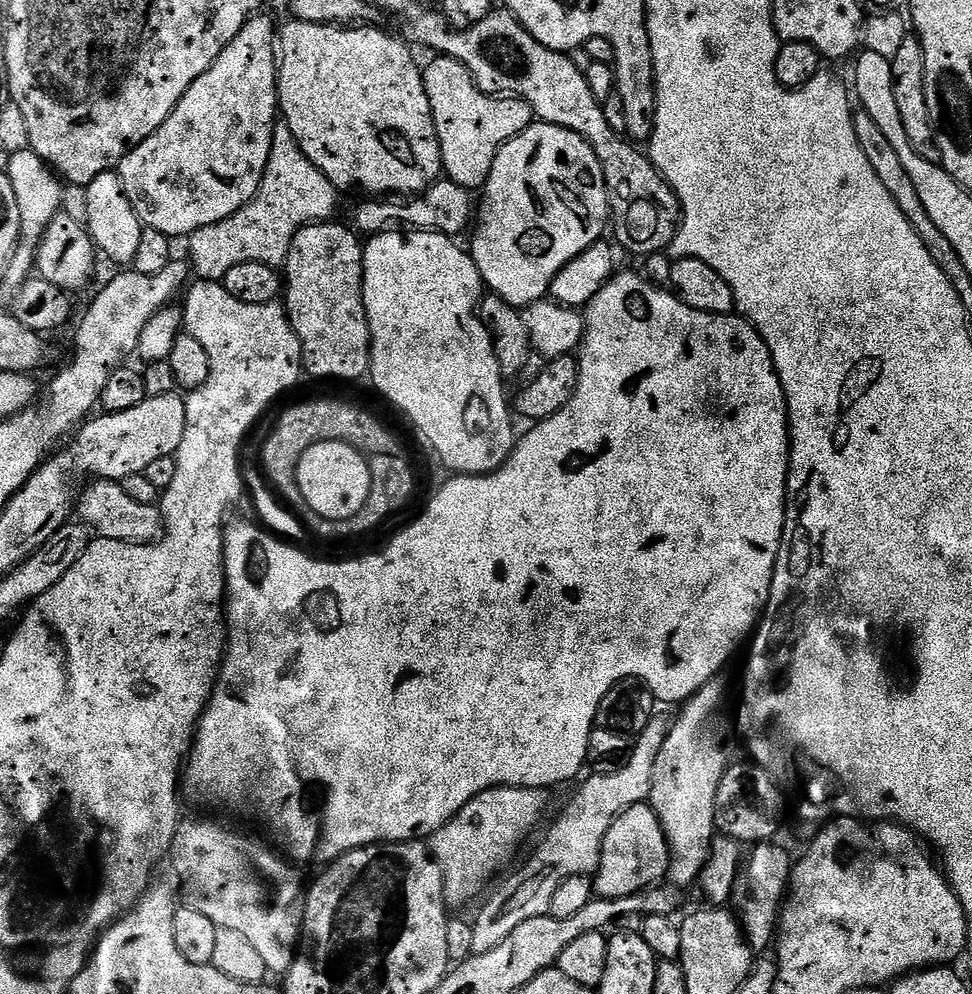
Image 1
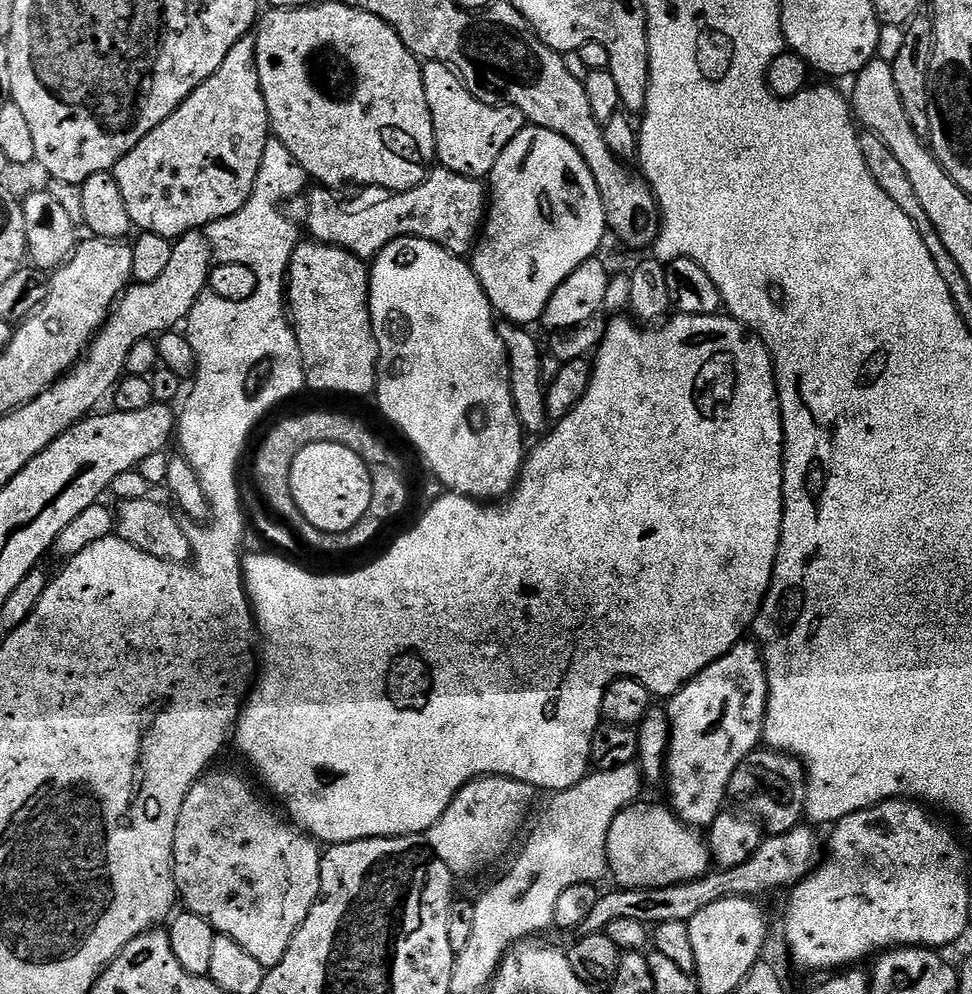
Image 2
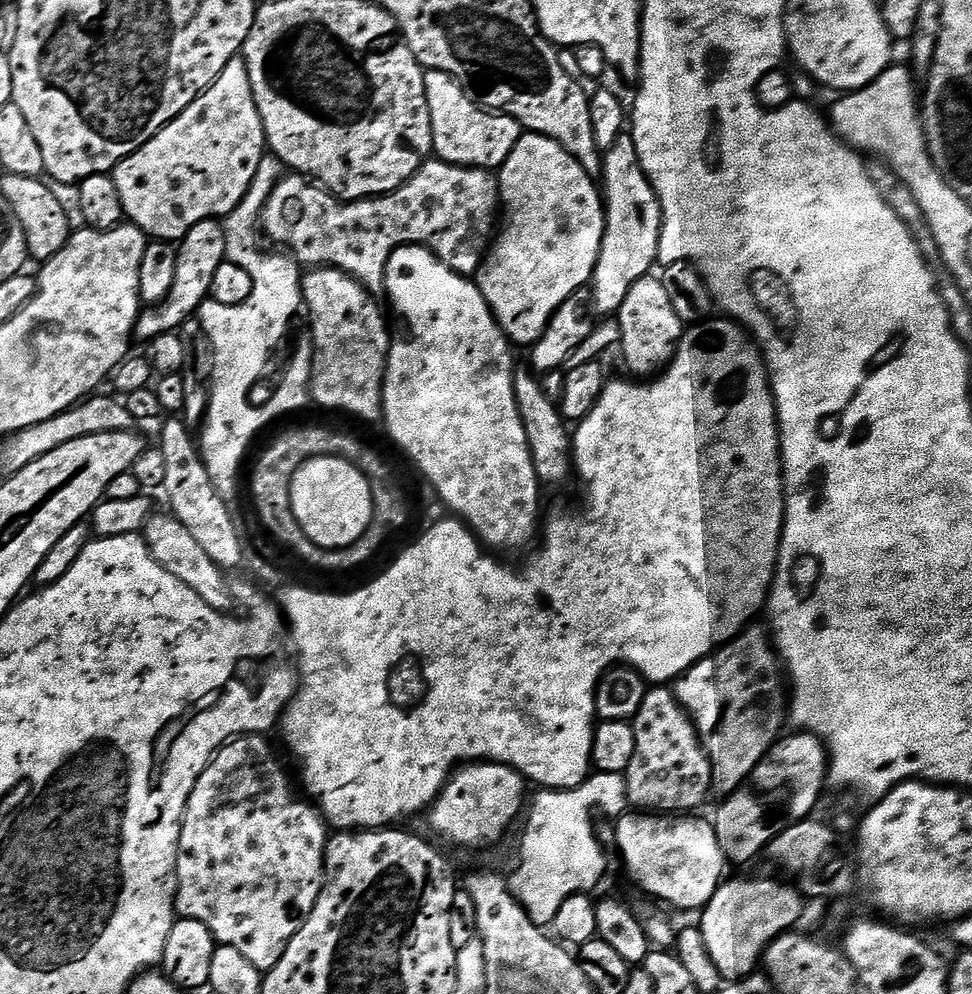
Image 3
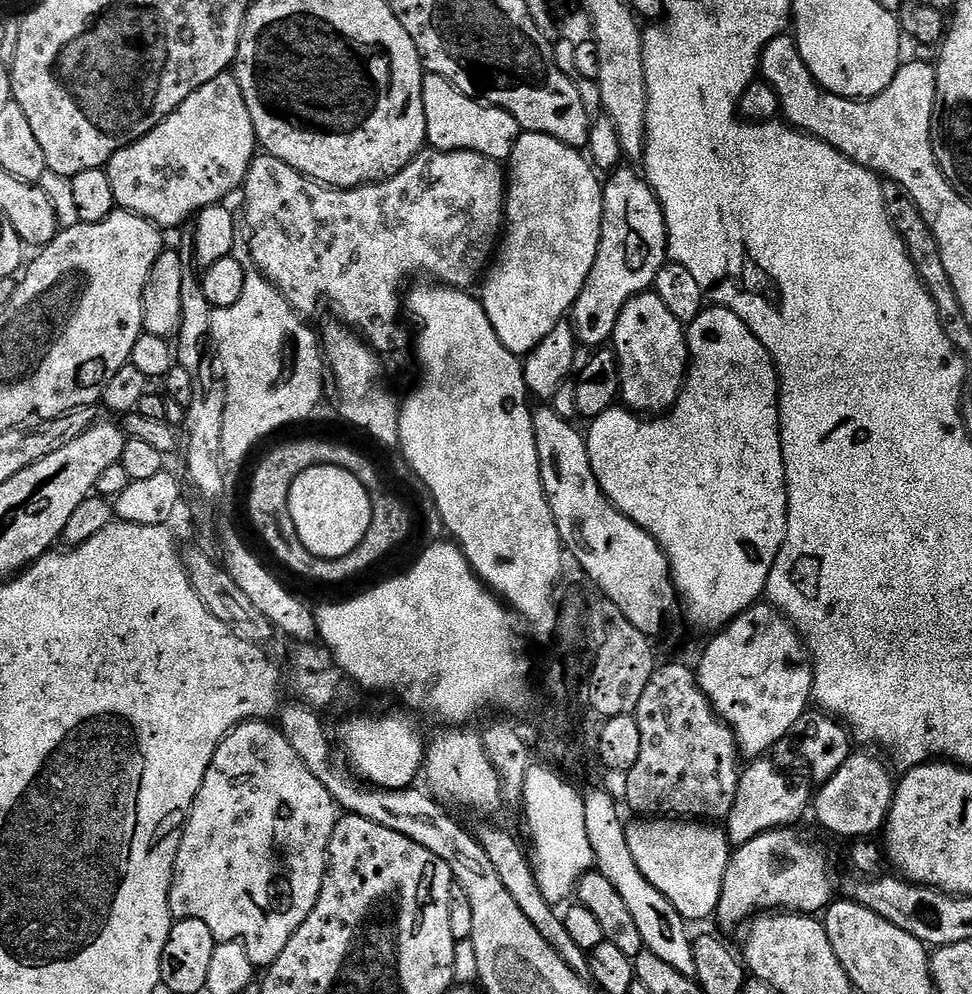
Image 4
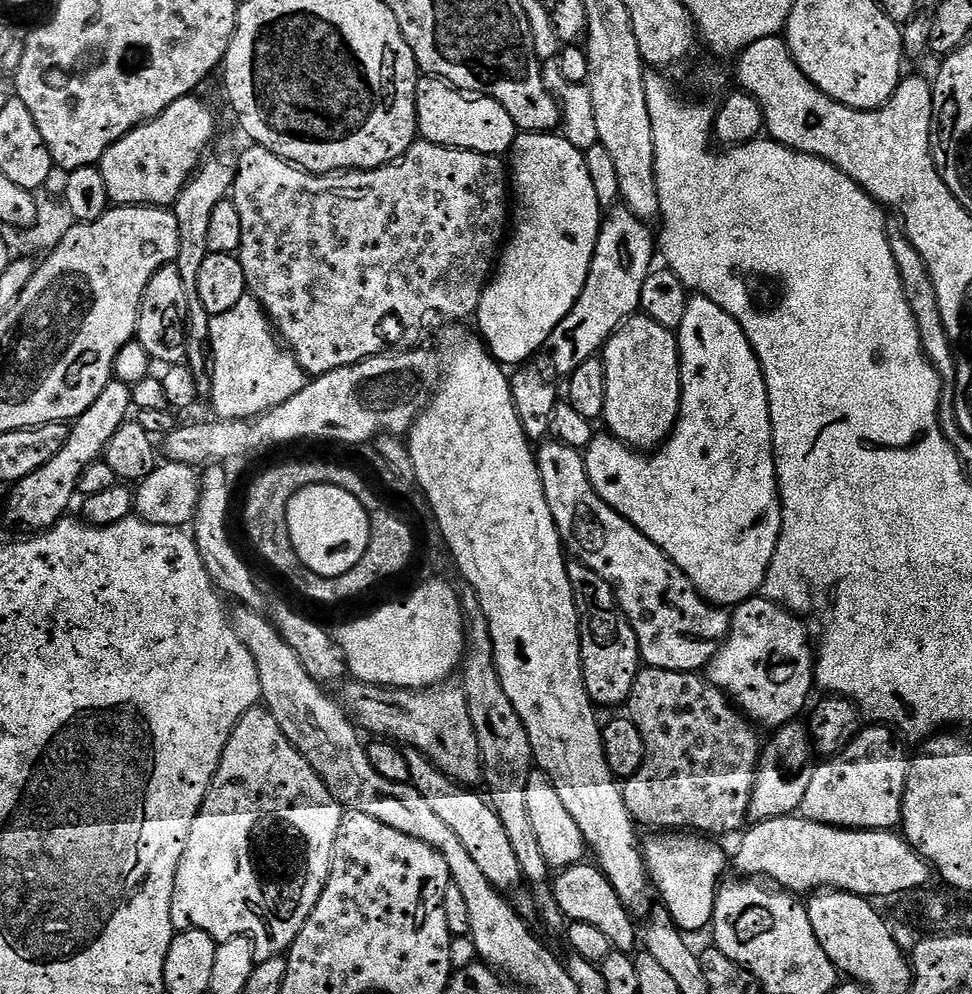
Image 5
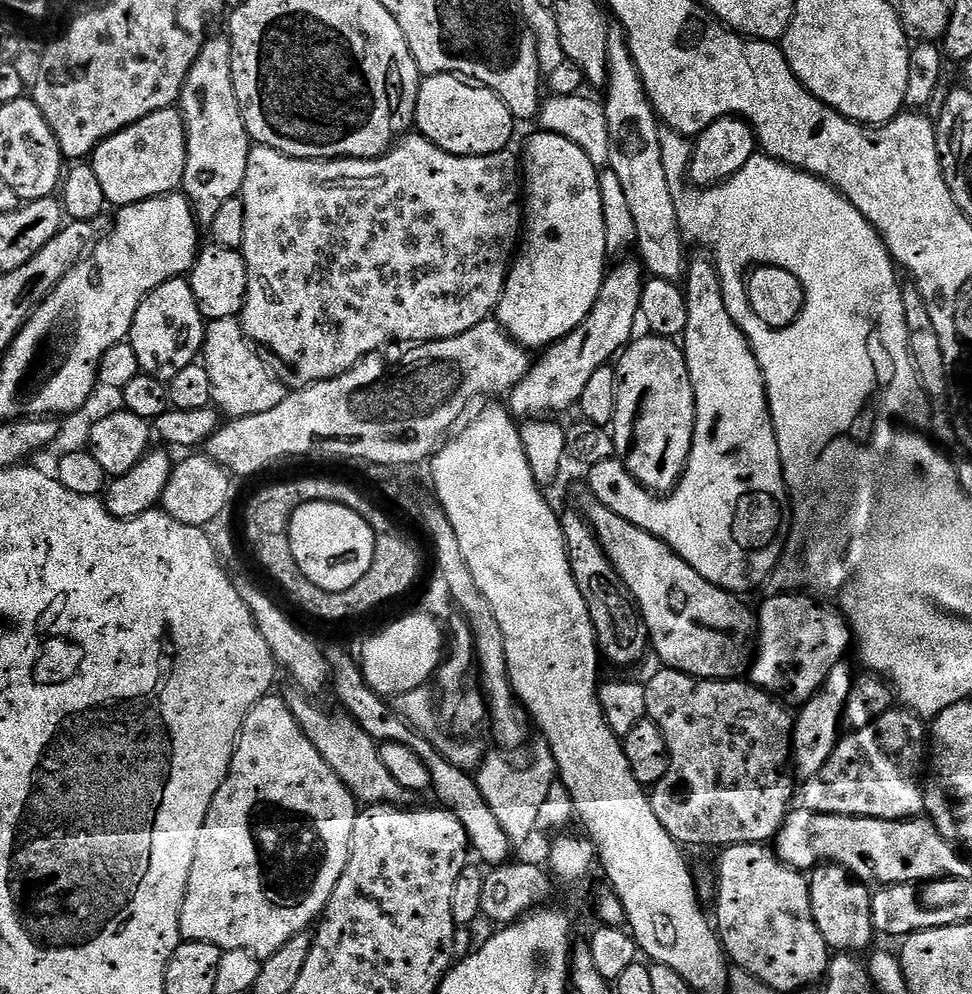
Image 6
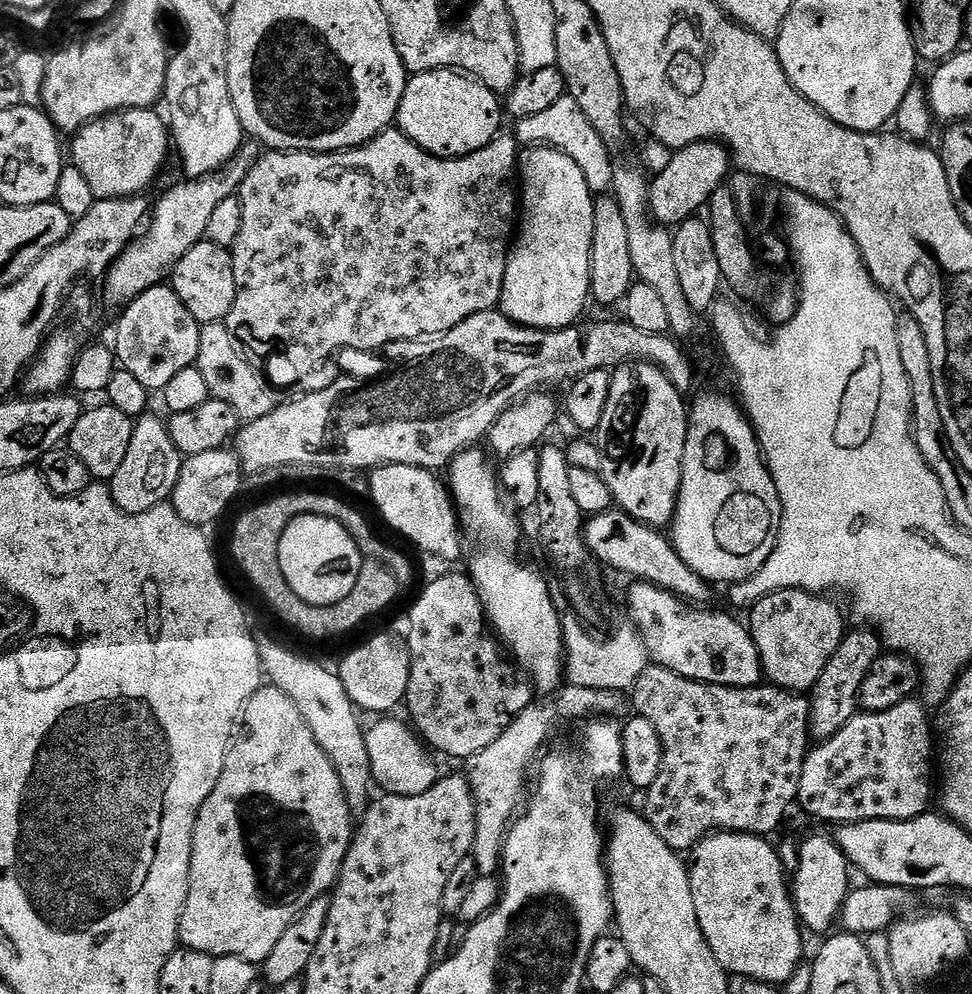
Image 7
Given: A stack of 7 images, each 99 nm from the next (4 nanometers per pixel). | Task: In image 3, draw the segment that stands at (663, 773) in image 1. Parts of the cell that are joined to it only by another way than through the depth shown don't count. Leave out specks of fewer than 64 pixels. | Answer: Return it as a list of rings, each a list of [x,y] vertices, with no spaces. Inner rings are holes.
[[[756,626],[699,660],[675,681],[675,698],[695,724],[700,746],[712,764],[711,791],[717,797],[741,791],[740,783],[751,777],[781,735],[784,720],[786,724],[783,684],[782,664],[769,633],[759,632]]]

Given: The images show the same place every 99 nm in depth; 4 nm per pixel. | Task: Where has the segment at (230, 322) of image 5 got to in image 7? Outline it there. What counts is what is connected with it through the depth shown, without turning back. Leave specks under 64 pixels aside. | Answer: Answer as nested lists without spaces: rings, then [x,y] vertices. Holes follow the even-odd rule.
[[[225,323],[206,324],[201,327],[199,336],[199,358],[196,367],[203,371],[203,378],[206,379],[206,384],[210,387],[211,397],[215,400],[227,402],[233,406],[235,413],[238,414],[241,421],[247,422],[265,417],[266,414],[272,412],[275,408],[275,401],[270,401],[266,393],[266,381],[263,375],[256,369],[252,368],[251,364],[240,354],[233,336],[230,334]]]

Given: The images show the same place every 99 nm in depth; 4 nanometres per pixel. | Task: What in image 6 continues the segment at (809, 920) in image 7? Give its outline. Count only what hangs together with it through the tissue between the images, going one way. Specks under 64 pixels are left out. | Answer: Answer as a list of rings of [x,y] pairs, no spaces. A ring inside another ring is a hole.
[[[824,862],[811,869],[810,883],[806,888],[806,904],[810,909],[812,921],[816,923],[816,928],[827,942],[829,949],[840,954],[848,954],[853,951],[851,948],[867,946],[870,916],[865,905],[869,900],[869,889],[863,883],[853,879],[840,865]]]

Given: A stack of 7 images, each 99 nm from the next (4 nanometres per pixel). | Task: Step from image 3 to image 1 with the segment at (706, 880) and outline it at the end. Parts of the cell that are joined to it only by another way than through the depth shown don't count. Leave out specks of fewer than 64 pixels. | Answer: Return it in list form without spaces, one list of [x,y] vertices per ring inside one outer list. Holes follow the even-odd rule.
[[[647,802],[635,804],[621,812],[618,819],[610,826],[598,855],[600,865],[597,866],[594,873],[594,892],[599,899],[626,898],[630,894],[641,892],[644,888],[659,885],[668,874],[668,843],[651,804]]]

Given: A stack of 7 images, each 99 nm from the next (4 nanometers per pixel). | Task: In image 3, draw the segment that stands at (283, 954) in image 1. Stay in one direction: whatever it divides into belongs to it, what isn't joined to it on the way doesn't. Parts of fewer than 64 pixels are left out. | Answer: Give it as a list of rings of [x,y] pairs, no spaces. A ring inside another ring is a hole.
[[[245,734],[228,741],[223,748],[216,751],[212,761],[202,770],[190,798],[186,802],[184,821],[180,827],[180,841],[176,855],[176,911],[185,920],[202,922],[210,930],[217,945],[238,950],[238,954],[246,954],[246,958],[261,974],[278,966],[278,958],[286,950],[290,938],[304,924],[304,919],[314,910],[314,902],[318,902],[320,887],[324,885],[324,851],[330,839],[326,821],[311,803],[296,800],[296,792],[288,781],[288,772],[280,765],[276,752],[272,749],[269,737],[264,734]]]

